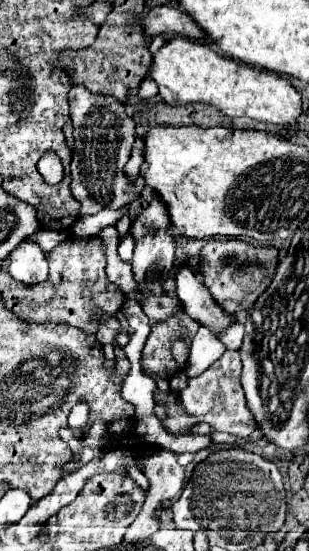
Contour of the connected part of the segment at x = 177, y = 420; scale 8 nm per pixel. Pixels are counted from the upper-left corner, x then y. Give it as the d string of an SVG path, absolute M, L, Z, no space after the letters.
M156 389L154 401L166 405L166 419L162 421L162 427L170 435L190 435L192 427L200 423L198 419L192 419L192 415L184 415L184 411L180 411L180 395L174 391L162 393L160 389Z

